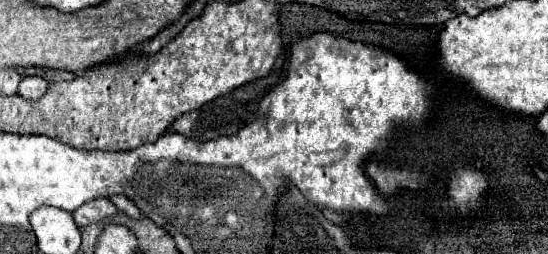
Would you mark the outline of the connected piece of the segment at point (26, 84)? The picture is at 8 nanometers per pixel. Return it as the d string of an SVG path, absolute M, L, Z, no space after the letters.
M23 77L21 85L19 85L19 95L29 101L39 101L39 97L43 97L47 93L47 87L49 87L49 83L41 77Z

